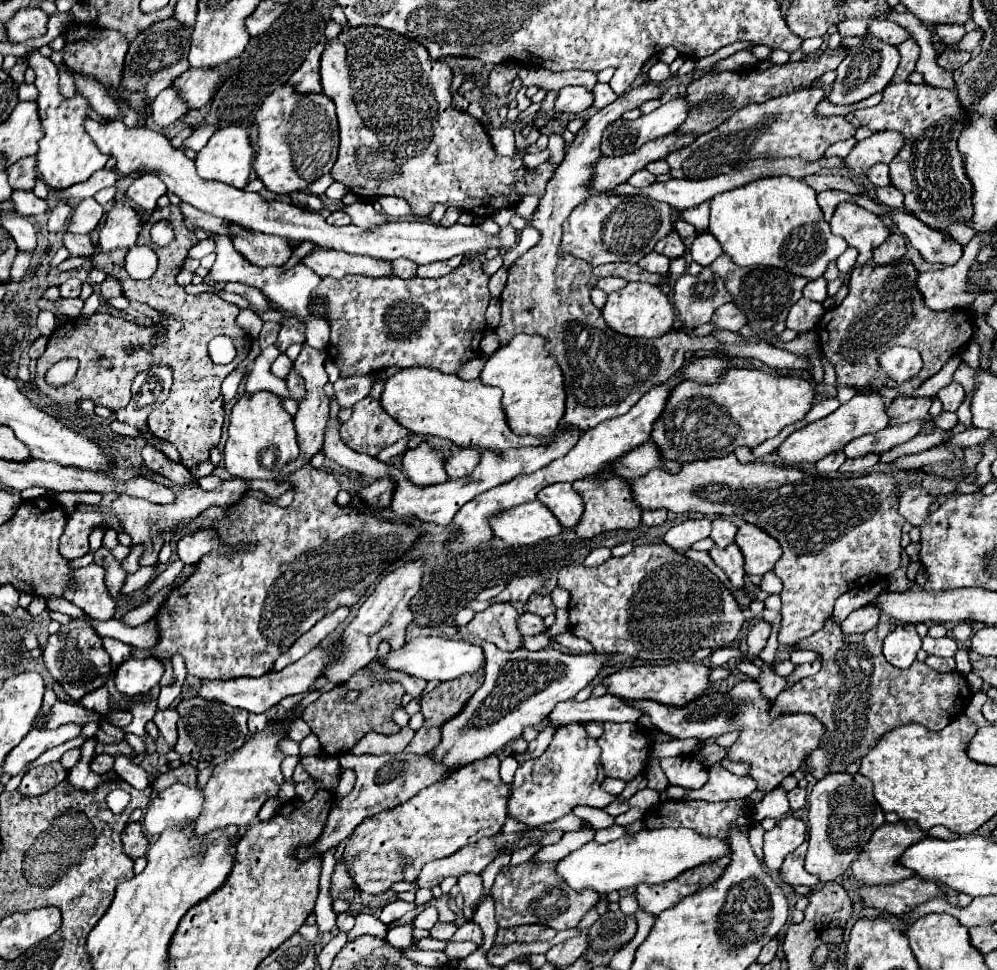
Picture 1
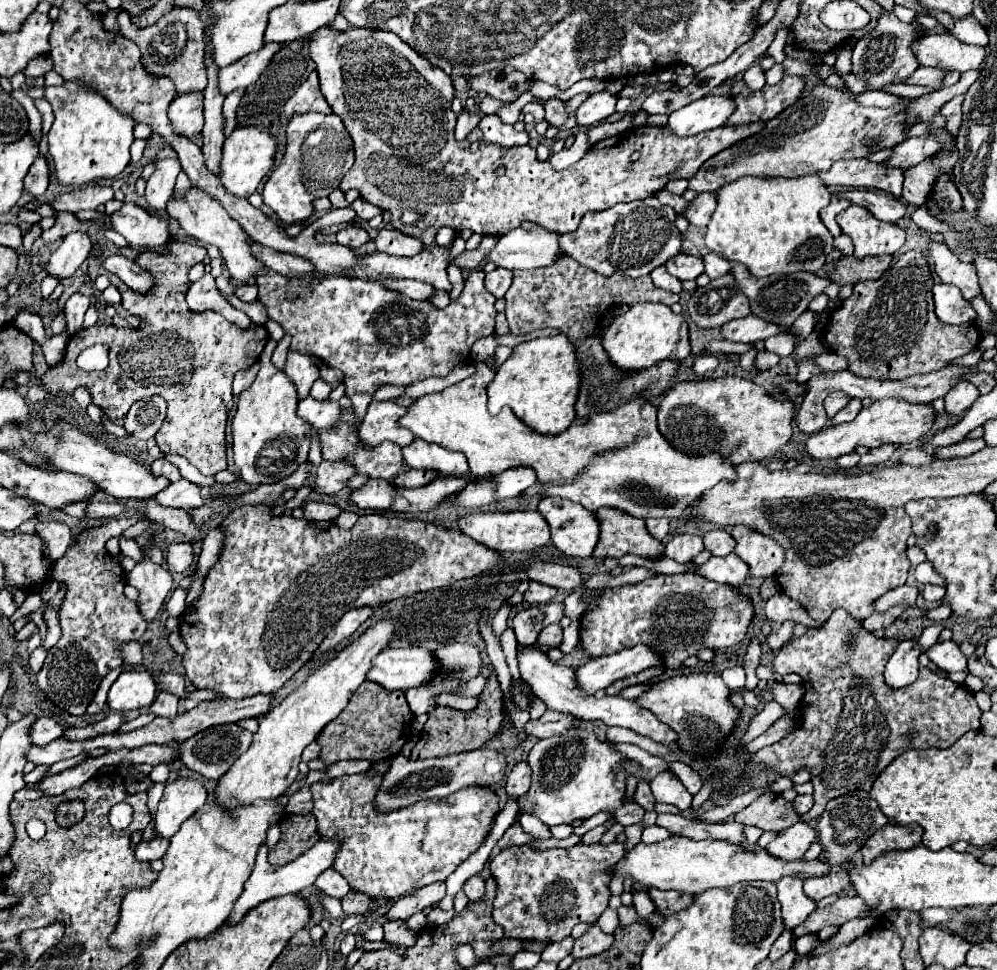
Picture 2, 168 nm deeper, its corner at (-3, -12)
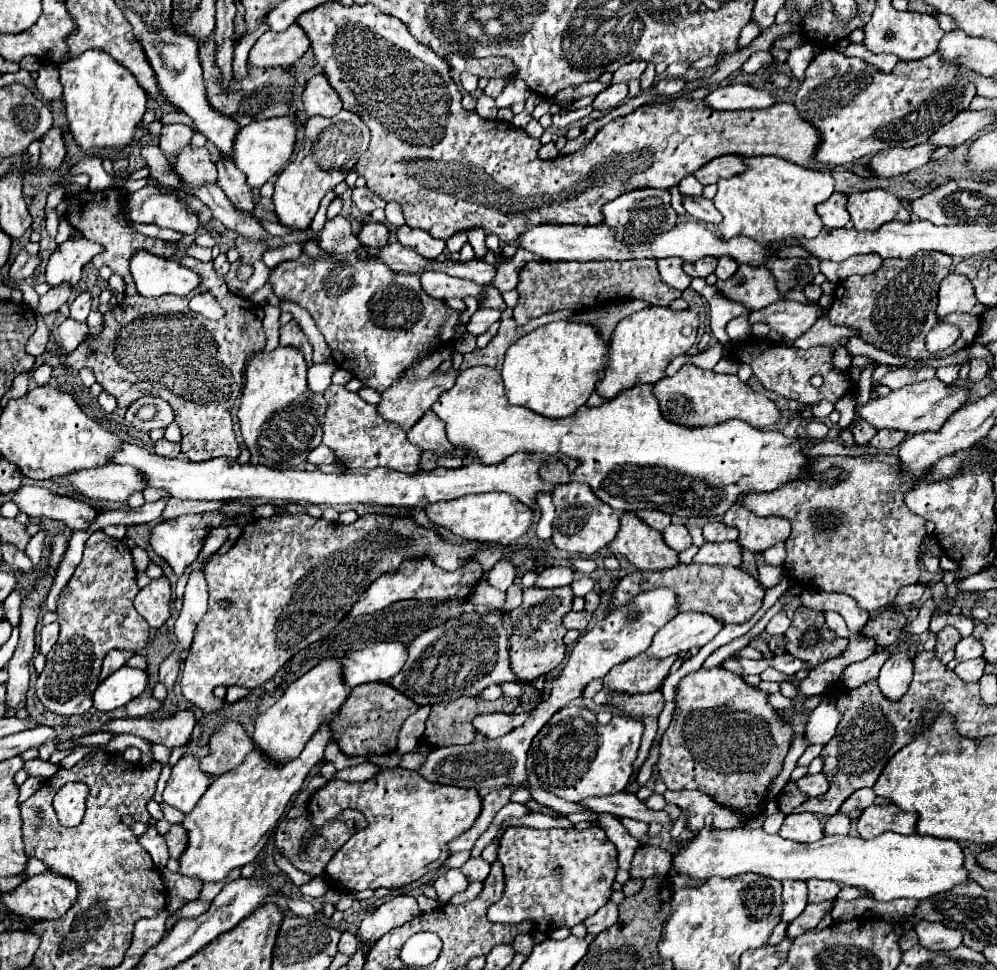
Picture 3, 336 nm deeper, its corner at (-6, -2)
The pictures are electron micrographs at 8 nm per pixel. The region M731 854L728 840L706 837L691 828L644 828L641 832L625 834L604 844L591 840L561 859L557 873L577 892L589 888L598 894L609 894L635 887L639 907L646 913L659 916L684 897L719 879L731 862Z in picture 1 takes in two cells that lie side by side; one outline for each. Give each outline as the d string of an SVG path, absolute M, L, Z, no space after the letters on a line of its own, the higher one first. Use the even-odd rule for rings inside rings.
M644 828L641 832L625 834L604 844L591 840L561 859L557 865L557 873L577 892L589 888L598 894L609 894L612 891L637 888L641 883L664 884L693 867L712 863L731 854L728 840L706 837L691 828Z
M730 856L712 863L704 863L664 884L641 883L634 891L639 907L642 907L646 913L659 916L662 911L673 908L673 905L679 903L684 897L713 884L721 877L729 862L731 862Z

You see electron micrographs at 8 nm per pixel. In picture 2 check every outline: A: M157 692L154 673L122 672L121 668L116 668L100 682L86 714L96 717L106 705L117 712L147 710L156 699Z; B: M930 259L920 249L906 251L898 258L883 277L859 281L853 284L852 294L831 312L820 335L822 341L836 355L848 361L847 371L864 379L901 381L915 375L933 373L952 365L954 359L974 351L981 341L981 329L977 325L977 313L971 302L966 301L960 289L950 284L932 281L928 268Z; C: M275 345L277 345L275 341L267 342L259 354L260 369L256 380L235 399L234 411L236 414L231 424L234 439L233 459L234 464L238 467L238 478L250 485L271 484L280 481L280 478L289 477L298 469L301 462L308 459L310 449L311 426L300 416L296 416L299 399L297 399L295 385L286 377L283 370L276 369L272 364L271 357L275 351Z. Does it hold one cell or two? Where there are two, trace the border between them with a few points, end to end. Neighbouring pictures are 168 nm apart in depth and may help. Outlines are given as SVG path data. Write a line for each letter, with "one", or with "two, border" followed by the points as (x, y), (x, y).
A: two, border (123, 672), (109, 687), (106, 699), (107, 704)
B: two, border (933, 284), (931, 286), (931, 293), (934, 313), (940, 320), (947, 324), (976, 322)
C: one

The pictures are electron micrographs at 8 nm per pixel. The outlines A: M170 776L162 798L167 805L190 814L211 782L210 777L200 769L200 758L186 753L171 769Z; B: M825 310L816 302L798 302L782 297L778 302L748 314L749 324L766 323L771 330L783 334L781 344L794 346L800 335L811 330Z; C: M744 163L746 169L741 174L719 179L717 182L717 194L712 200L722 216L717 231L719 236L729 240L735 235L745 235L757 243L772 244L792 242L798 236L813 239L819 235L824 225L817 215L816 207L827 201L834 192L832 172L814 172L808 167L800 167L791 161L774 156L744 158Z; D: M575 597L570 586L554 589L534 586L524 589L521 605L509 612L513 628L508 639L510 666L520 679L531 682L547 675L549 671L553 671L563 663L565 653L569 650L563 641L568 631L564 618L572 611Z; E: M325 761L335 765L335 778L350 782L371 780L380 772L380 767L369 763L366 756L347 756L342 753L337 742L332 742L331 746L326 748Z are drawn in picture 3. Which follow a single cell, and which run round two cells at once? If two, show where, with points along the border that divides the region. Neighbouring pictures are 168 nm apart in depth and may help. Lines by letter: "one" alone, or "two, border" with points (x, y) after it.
A: one
B: one
C: one
D: one
E: two, border (368, 762), (347, 766), (337, 771)

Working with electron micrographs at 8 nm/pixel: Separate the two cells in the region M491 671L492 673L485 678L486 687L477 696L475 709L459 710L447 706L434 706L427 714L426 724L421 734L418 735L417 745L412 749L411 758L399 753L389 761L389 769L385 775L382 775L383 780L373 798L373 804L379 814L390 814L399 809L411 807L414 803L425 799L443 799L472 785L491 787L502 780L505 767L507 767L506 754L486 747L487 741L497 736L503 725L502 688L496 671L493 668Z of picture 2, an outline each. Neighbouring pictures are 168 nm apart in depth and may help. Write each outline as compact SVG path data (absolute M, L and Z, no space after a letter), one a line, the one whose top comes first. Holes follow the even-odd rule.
M492 668L492 673L485 678L486 687L477 696L477 705L472 710L459 710L447 706L434 706L427 714L426 724L424 724L423 731L418 735L417 745L412 749L412 760L432 759L436 757L446 757L448 755L455 755L457 753L465 753L465 751L472 751L486 746L487 741L499 734L501 725L503 725L503 693L501 685L498 681L497 673Z
M486 746L465 753L423 760L412 760L399 753L389 761L389 769L382 775L383 780L373 798L373 804L379 814L390 814L425 799L443 799L464 787L491 787L498 784L505 775L505 755Z

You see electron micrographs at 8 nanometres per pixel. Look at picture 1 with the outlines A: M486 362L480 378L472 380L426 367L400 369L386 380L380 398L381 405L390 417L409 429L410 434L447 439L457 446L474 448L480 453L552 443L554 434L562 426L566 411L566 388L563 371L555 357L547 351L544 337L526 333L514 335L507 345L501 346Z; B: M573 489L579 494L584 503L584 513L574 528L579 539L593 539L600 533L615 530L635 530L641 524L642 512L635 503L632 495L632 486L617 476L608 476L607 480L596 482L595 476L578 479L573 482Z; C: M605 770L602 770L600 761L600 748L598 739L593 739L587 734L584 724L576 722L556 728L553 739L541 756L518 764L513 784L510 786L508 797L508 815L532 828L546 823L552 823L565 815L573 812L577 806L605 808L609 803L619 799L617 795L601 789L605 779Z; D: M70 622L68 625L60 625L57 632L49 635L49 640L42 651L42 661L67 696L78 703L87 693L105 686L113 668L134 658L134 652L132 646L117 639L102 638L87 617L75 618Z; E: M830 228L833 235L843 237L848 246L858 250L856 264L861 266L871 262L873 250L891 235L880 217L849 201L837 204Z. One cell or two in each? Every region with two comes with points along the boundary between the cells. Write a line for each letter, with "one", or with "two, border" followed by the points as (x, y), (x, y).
A: two, border (480, 378), (483, 383), (500, 390), (505, 419), (518, 435), (541, 437), (553, 434)
B: one
C: one
D: two, border (102, 638), (102, 647), (109, 654), (113, 667)
E: one

